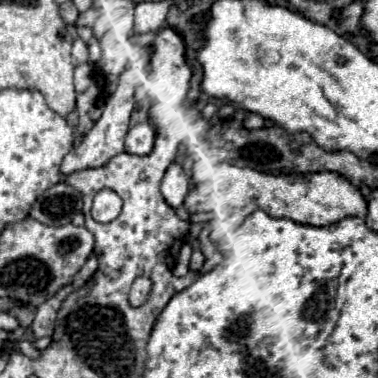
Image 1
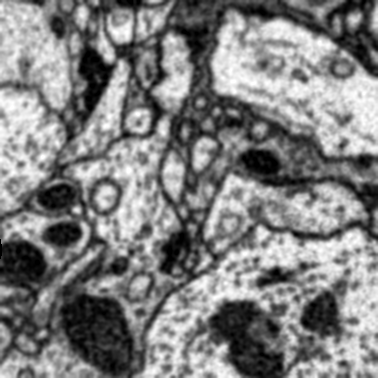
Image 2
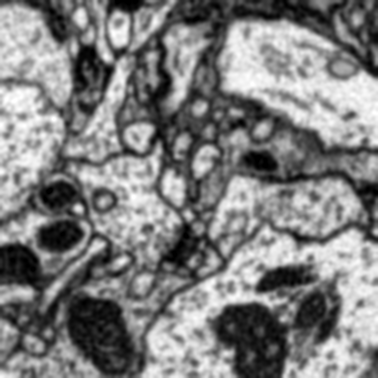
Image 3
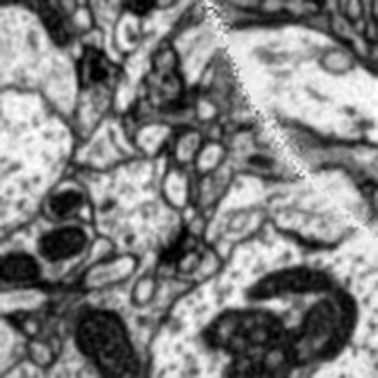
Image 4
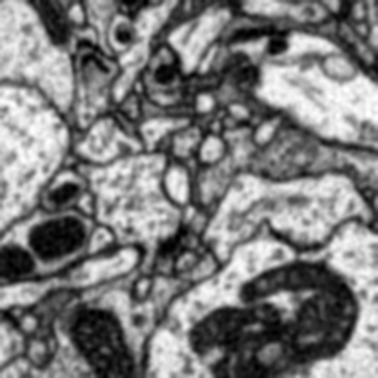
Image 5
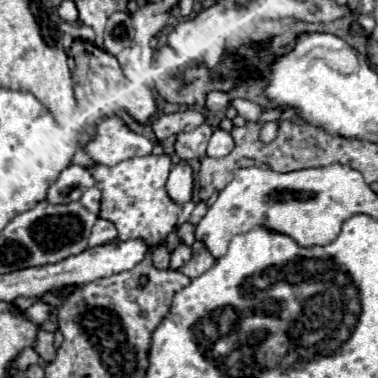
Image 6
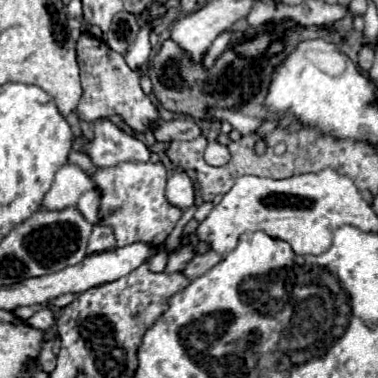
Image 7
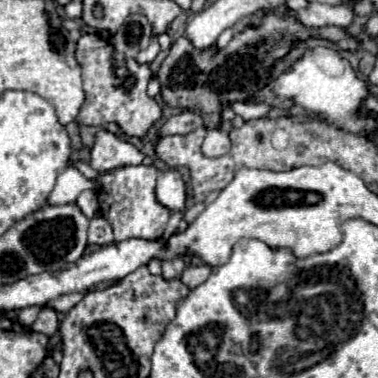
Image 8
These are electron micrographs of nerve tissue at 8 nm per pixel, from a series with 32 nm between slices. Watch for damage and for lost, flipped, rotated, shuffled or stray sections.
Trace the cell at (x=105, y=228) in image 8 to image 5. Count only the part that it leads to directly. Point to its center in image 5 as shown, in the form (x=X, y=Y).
(x=100, y=238)

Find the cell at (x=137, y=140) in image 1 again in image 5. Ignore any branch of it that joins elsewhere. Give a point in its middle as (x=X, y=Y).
(x=150, y=130)

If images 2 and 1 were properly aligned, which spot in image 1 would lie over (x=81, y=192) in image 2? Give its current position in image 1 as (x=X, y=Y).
(x=85, y=201)

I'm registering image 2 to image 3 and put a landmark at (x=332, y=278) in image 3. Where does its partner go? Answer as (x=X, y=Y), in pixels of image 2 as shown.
(x=340, y=279)

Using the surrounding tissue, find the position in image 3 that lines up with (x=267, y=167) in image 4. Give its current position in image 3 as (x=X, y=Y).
(x=263, y=166)

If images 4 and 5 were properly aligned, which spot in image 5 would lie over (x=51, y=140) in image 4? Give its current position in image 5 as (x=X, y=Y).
(x=46, y=133)

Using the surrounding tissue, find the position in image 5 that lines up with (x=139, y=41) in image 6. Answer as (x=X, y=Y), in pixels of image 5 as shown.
(x=139, y=42)

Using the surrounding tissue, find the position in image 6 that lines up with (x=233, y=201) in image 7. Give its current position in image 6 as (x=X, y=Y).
(x=230, y=198)

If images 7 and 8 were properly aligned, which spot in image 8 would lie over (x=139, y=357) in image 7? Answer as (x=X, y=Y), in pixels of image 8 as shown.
(x=151, y=362)

